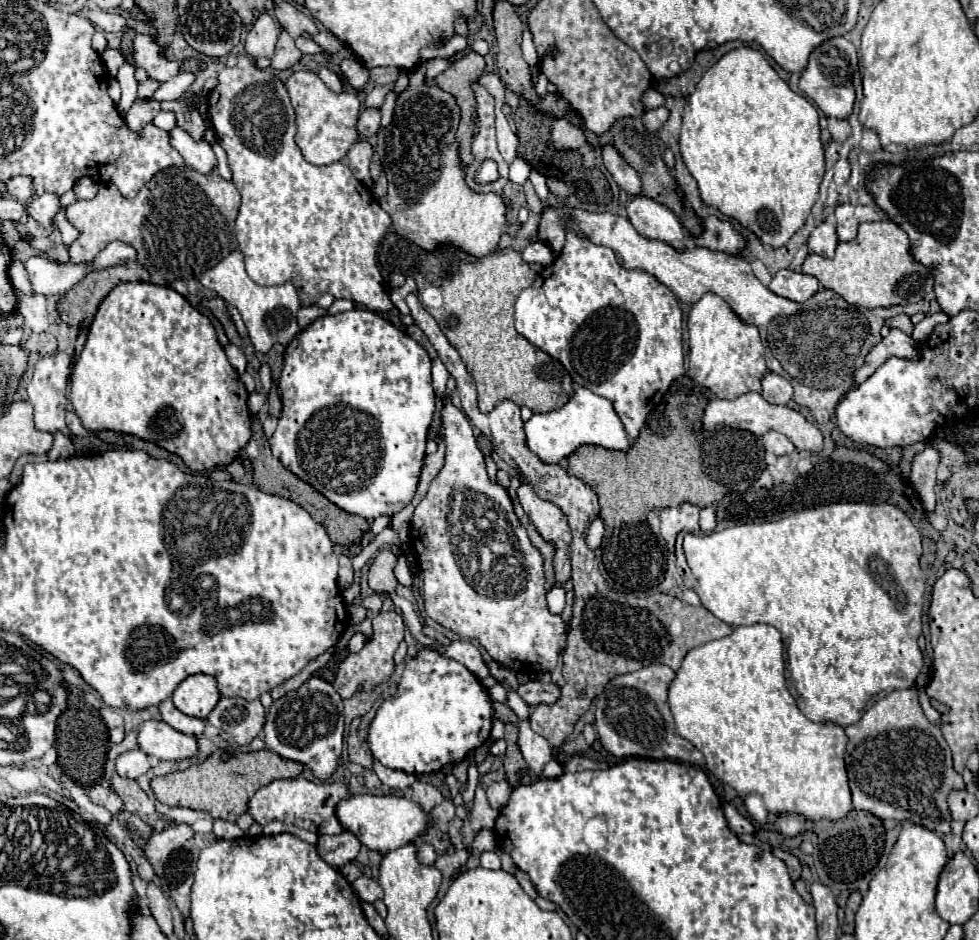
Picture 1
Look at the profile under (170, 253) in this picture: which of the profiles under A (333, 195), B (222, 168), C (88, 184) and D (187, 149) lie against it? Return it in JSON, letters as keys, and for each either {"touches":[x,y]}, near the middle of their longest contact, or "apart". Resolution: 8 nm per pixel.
{"A":{"touches":[237,212]},"B":{"touches":[221,176]},"C":{"touches":[92,197]},"D":{"touches":[198,171]}}

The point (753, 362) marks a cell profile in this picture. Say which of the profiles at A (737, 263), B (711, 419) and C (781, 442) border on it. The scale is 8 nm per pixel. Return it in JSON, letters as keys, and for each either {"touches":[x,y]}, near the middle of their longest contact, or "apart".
{"A":{"touches":[728,306]},"B":{"touches":[739,394]},"C":"apart"}

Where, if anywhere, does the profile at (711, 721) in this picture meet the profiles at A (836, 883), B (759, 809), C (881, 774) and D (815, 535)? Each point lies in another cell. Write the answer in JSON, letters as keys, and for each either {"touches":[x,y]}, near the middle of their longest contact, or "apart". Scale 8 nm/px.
{"A":{"touches":[830,819]},"B":{"touches":[762,800]},"C":{"touches":[846,769]},"D":{"touches":[804,714]}}

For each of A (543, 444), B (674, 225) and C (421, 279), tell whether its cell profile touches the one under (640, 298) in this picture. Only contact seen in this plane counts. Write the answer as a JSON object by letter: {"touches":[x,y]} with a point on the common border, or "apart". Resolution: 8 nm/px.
{"A":{"touches":[612,406]},"B":"apart","C":{"touches":[531,342]}}

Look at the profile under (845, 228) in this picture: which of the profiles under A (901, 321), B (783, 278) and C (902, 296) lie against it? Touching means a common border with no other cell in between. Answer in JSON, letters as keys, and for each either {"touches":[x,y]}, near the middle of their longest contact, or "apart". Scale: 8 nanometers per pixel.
{"A":"apart","B":"apart","C":{"touches":[854,237]}}

